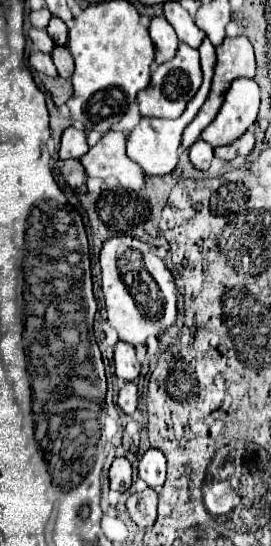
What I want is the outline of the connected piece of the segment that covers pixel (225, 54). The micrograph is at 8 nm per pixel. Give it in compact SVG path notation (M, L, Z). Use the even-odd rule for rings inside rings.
M225 37L225 41L217 47L215 53L217 53L217 63L215 63L215 69L213 69L211 91L209 91L209 97L207 97L207 101L203 103L201 111L197 113L197 117L195 117L195 119L185 127L185 131L183 131L183 149L189 149L189 147L199 139L201 131L215 119L215 115L217 115L217 111L219 111L219 107L221 107L221 103L223 103L223 99L225 99L225 93L227 93L231 81L237 79L237 77L253 77L253 75L255 75L253 45L249 43L247 37L235 37L235 39Z

